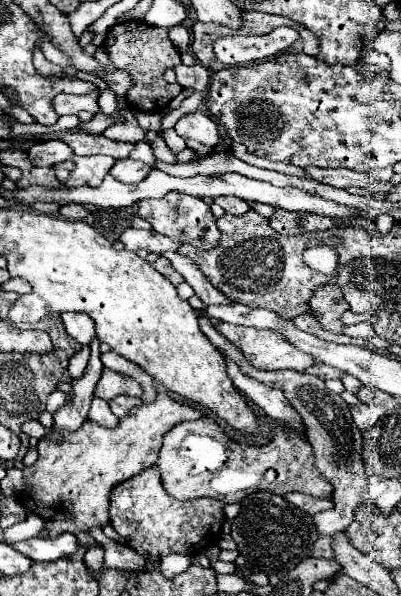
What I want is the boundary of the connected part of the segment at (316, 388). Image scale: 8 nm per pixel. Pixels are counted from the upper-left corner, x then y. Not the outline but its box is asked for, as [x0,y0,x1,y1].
[199,315,367,535]

